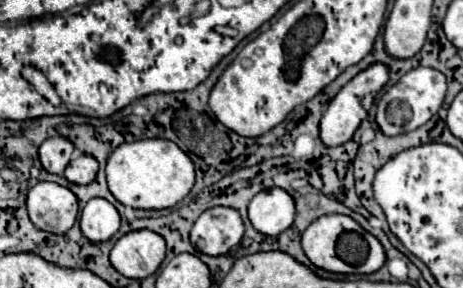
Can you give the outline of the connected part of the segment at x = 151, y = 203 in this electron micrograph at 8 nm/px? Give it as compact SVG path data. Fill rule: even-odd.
M137 140L121 144L107 160L109 192L135 210L163 210L181 202L195 184L191 158L169 140Z

